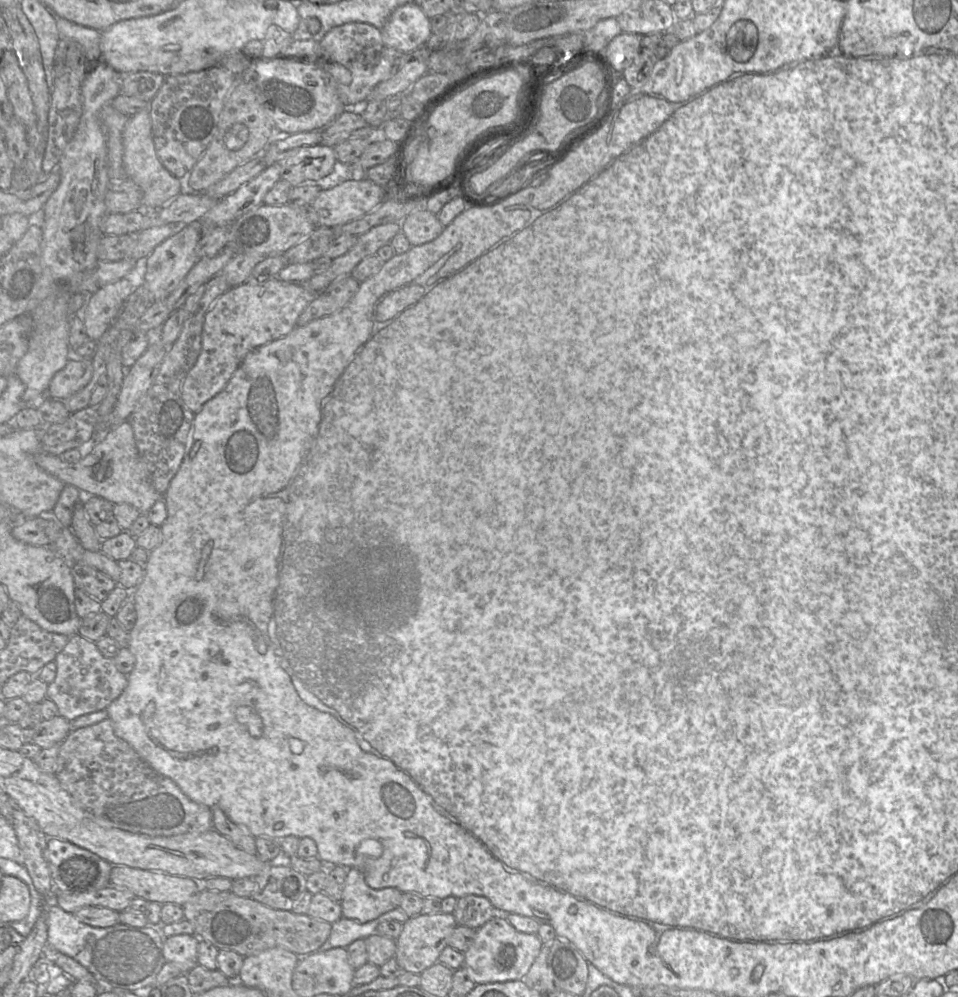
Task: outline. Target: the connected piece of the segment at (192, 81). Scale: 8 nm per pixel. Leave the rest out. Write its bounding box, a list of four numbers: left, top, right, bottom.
[150,65,236,177]

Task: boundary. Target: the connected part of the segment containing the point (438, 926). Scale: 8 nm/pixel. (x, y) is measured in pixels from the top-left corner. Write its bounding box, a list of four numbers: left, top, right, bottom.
[395,913,456,974]

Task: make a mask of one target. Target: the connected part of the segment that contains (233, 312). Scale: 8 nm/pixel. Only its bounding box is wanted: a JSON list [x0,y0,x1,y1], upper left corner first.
[181,277,317,414]

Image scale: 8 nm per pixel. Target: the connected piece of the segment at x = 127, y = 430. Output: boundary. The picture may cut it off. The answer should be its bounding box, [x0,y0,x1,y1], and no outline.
[34,421,164,514]

